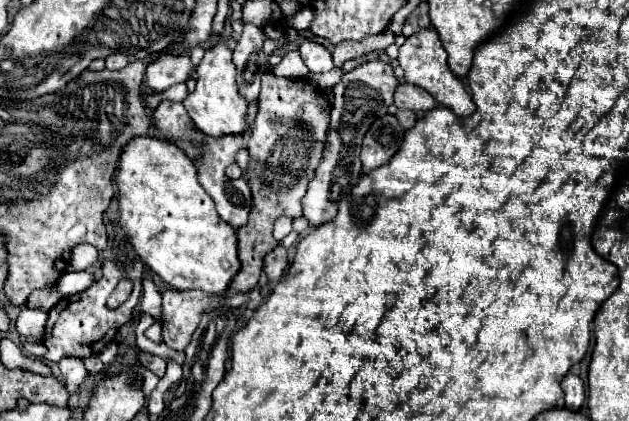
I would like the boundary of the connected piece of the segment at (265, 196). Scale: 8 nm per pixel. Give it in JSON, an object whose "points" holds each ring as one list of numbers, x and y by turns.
{"points":[[265,73,261,77,259,111,251,135,247,139,247,183,253,193,253,205,247,225,237,229,241,269,233,277,231,287,225,291,229,297,237,293,249,293,259,283,263,271,263,257,273,251,273,247,277,247,277,241,271,235,273,221,281,215,301,215,301,199,325,151,329,111,329,101,305,79,277,77,273,73]]}

